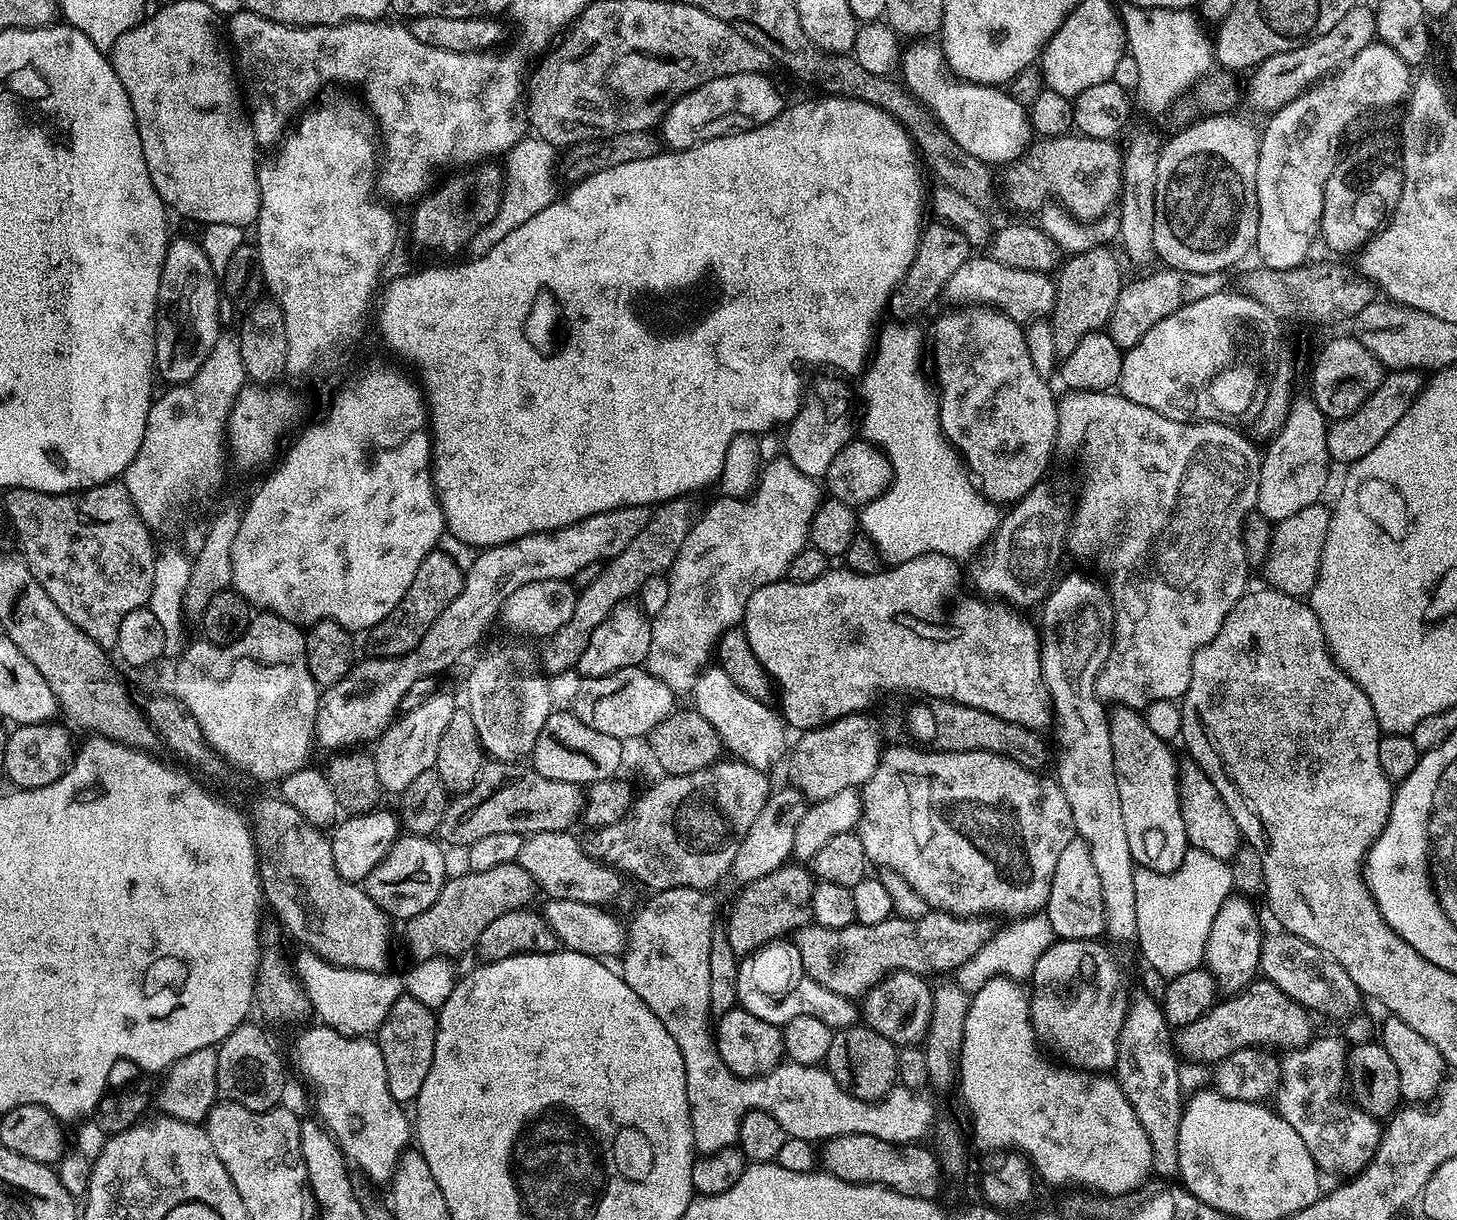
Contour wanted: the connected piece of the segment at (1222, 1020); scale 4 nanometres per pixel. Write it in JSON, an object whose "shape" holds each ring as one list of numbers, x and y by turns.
{"shape":[[1257,978,1241,992,1229,995,1225,1000,1228,1000,1225,1004,1213,1004,1205,1016,1198,1018,1198,1022,1175,1029,1170,1044,1177,1057,1184,1059,1185,1056,1196,1064,1215,1066,1222,1058,1234,1054,1234,1050,1268,1046,1264,1044,1274,1044,1278,1048,1284,1048,1283,1050,1291,1050,1303,1048,1313,1039,1313,1017,1309,1009,1278,990,1274,982]]}

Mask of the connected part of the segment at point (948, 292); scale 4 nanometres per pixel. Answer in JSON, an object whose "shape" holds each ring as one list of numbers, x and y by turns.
{"shape":[[976,254,971,260,962,262,962,266,954,270,954,274,950,274,950,278,944,283,942,296,948,299,952,306,983,306,1024,326,1051,313,1056,301,1056,286,1051,275,1030,270,1014,270,1010,266,1002,266,1002,262,993,260,991,255]]}

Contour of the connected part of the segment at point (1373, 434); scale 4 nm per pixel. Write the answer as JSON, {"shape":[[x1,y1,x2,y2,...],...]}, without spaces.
{"shape":[[1416,370,1389,371,1385,375,1384,381,1378,386,1378,390,1374,390,1374,394,1370,394,1370,398,1357,412,1341,420,1331,421,1326,434,1329,461,1336,463,1337,460,1338,463,1344,464,1343,466,1350,466,1354,462,1366,458,1366,454,1370,454,1370,450,1374,450,1374,446,1378,446,1378,442,1382,442,1382,438,1386,438,1386,434,1390,434,1390,430,1394,430,1394,426,1398,426,1398,418,1402,418,1402,414,1406,414,1406,410,1422,387,1420,376,1421,373]]}

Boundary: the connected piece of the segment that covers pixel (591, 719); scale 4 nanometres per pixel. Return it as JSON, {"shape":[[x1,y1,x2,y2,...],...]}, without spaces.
{"shape":[[644,666,614,670,605,676,590,676,579,682,581,684,576,688,576,697,570,704,571,711,575,712,576,717,582,722,586,722,586,726,599,730,601,734,610,734,622,742,629,742,628,740,634,739,635,736,647,737,648,732,654,726,658,726,658,722,662,722,666,717,672,715,677,707,677,693,672,692,664,682]]}

